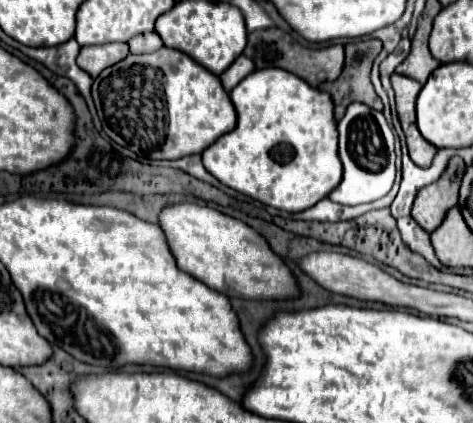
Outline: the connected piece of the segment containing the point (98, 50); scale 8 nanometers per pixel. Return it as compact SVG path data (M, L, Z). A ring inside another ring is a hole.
M100 44L100 46L84 46L78 54L78 66L86 70L92 78L96 78L104 68L120 62L128 56L128 44Z

